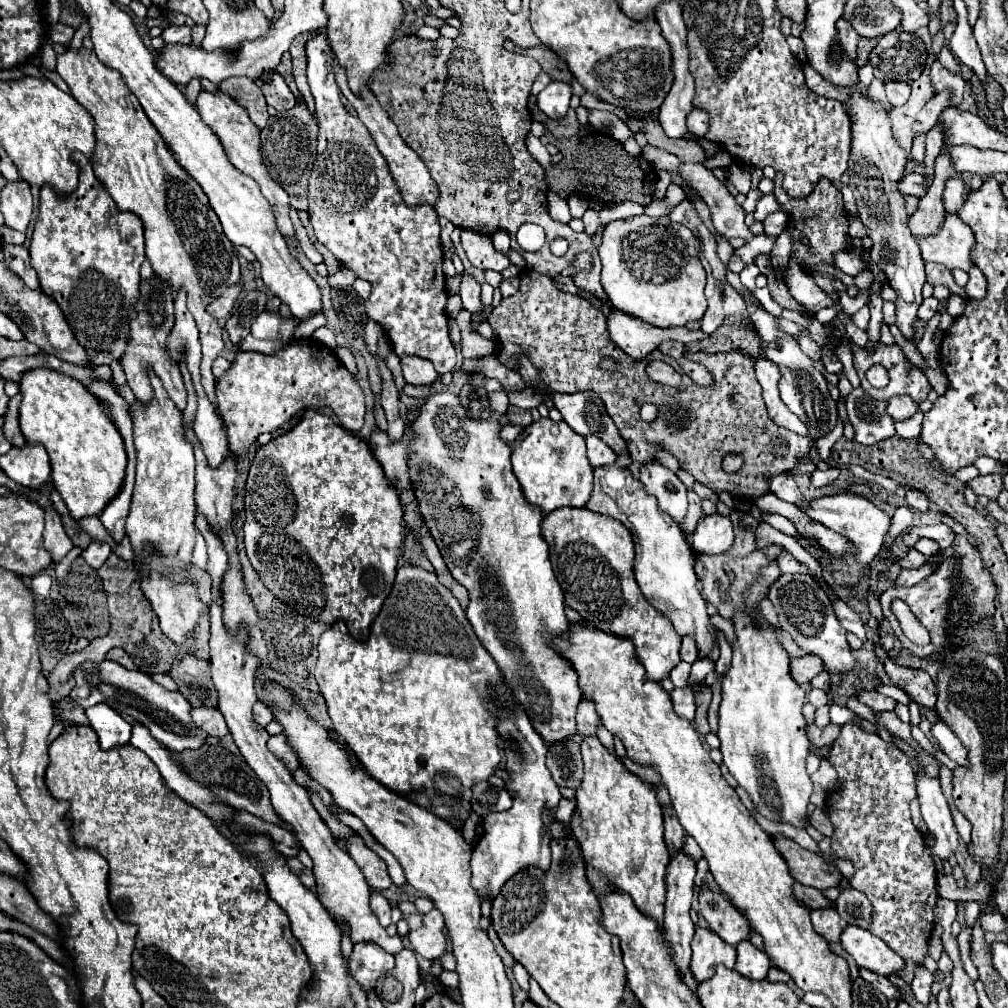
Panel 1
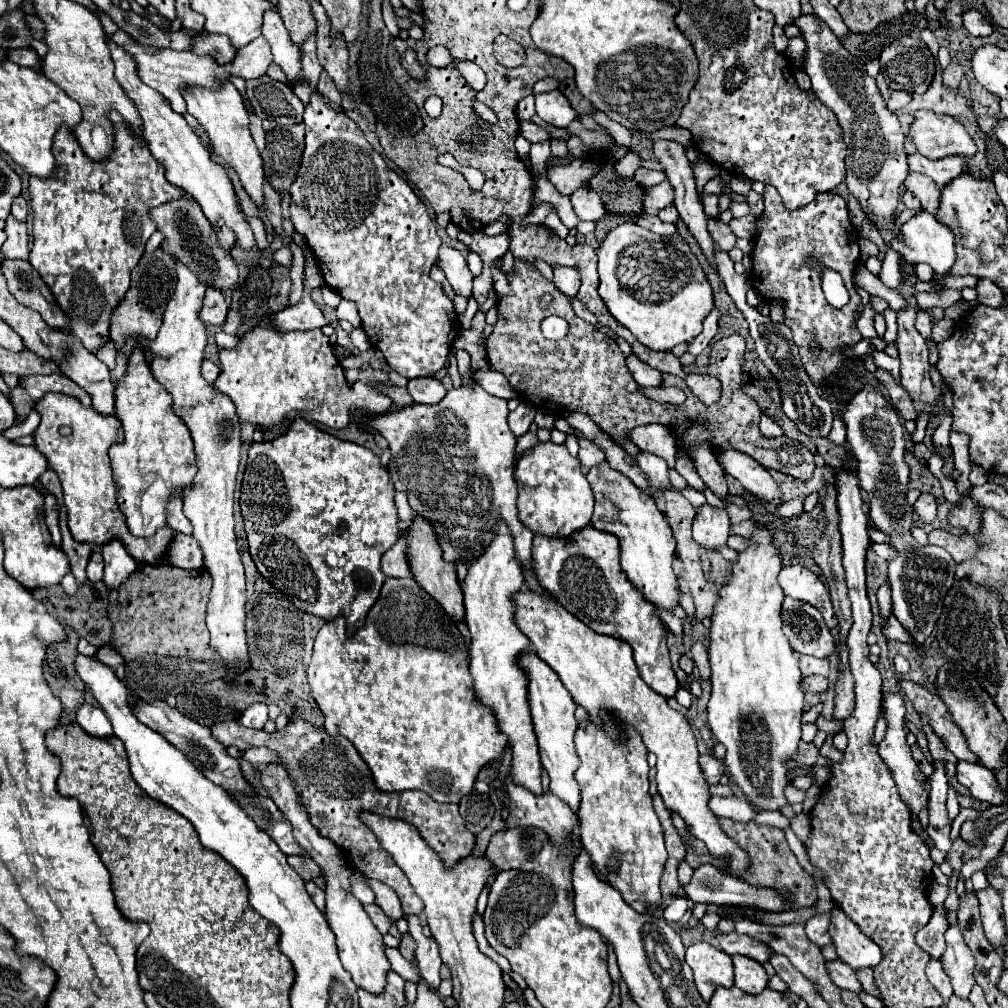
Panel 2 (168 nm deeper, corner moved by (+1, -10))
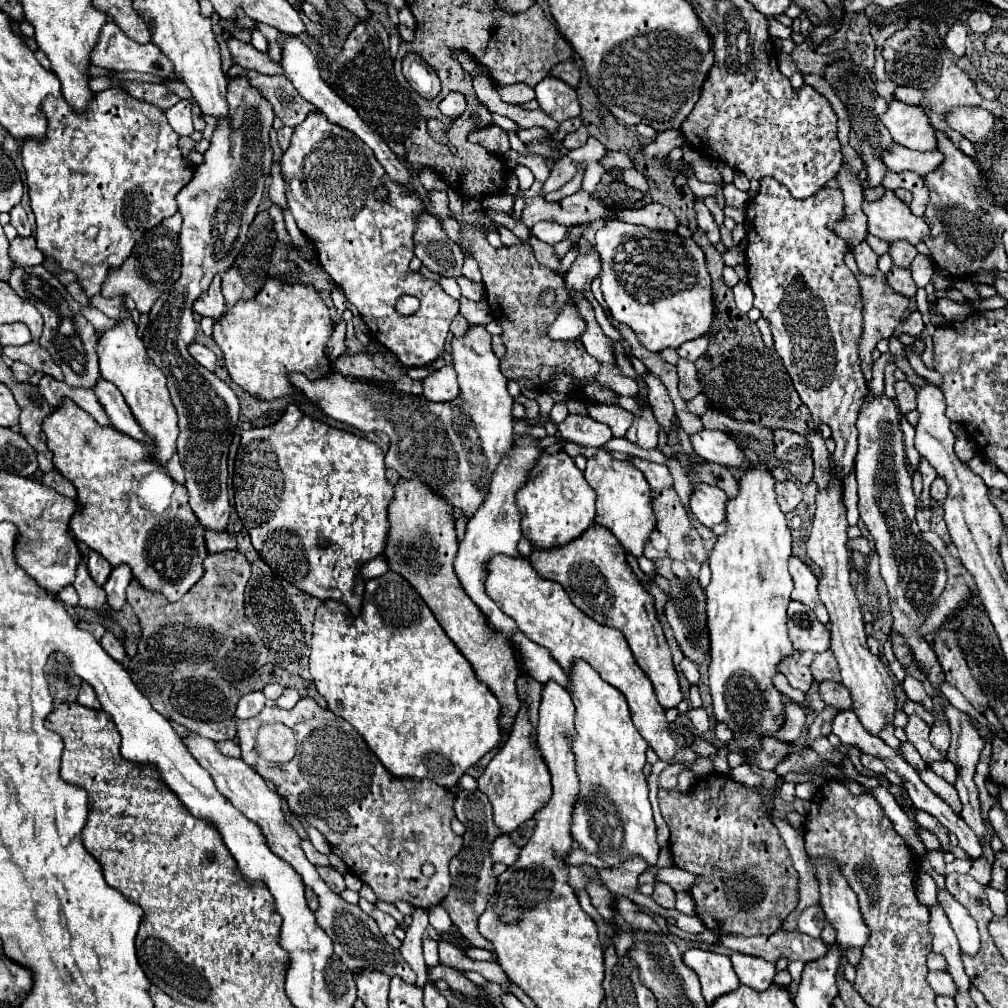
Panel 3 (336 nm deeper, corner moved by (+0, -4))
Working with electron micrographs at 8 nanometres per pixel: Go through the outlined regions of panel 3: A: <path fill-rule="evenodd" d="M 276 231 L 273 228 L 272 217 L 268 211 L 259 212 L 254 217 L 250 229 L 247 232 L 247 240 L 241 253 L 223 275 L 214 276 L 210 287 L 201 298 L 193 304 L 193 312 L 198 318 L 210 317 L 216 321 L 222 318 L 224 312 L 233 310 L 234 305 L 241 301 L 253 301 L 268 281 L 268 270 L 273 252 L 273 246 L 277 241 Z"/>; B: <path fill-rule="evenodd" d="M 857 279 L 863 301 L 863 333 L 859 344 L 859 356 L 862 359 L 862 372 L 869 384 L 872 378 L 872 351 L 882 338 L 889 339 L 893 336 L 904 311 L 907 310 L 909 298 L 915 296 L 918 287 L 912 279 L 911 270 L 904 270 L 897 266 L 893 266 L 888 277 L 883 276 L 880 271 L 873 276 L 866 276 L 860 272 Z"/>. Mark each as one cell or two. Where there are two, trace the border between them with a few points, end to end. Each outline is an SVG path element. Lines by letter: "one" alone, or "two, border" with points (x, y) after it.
A: two, border (221, 275), (220, 286), (227, 309)
B: two, border (887, 277), (886, 282), (908, 298)

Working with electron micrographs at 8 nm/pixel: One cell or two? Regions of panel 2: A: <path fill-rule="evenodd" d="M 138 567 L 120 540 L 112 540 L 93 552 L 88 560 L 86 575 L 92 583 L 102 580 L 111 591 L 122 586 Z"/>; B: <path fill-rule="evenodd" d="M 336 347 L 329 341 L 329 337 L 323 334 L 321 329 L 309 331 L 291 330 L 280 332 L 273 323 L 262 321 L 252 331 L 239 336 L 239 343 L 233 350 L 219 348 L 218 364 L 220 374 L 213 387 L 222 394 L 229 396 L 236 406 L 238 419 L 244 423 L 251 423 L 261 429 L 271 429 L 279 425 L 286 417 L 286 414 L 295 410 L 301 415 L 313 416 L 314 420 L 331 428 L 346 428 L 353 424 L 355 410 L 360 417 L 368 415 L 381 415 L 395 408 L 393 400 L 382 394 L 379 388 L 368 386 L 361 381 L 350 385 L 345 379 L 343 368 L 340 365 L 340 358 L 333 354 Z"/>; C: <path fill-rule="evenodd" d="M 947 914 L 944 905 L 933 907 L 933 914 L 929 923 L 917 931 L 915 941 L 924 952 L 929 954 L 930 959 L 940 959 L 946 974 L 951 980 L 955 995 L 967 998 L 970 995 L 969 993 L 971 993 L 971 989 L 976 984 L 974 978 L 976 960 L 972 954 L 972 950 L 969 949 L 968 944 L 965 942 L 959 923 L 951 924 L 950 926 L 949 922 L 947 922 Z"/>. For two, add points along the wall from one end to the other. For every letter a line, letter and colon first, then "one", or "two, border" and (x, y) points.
A: two, border (99, 549), (103, 558), (102, 580)
B: one
C: two, border (949, 925), (944, 931), (945, 949), (940, 959)

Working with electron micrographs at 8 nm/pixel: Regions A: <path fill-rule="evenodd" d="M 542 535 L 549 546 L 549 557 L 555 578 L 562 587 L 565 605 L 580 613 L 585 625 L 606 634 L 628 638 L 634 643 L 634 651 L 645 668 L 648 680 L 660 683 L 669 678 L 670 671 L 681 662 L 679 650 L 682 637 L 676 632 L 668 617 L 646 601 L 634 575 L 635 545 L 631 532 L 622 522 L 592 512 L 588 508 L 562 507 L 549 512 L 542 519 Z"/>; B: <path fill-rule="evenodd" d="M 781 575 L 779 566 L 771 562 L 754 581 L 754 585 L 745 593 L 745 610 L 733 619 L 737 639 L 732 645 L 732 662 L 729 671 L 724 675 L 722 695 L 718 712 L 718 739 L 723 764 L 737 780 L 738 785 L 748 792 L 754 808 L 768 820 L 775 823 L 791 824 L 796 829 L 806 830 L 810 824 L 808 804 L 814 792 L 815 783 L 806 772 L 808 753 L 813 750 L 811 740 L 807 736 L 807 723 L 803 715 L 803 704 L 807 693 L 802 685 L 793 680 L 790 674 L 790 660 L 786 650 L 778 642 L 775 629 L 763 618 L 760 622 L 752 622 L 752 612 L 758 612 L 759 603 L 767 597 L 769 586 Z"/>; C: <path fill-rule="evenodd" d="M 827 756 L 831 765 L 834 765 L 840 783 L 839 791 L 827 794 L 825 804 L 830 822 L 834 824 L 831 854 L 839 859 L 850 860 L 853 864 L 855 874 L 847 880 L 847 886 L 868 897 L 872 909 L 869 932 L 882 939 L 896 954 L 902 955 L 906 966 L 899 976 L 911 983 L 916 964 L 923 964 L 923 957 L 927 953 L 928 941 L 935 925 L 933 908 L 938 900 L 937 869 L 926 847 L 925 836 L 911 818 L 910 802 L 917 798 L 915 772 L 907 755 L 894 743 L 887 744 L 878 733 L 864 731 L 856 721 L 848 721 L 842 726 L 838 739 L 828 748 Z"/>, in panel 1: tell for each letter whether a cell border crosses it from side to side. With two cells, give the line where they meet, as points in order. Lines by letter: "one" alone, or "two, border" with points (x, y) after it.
A: one
B: one
C: one

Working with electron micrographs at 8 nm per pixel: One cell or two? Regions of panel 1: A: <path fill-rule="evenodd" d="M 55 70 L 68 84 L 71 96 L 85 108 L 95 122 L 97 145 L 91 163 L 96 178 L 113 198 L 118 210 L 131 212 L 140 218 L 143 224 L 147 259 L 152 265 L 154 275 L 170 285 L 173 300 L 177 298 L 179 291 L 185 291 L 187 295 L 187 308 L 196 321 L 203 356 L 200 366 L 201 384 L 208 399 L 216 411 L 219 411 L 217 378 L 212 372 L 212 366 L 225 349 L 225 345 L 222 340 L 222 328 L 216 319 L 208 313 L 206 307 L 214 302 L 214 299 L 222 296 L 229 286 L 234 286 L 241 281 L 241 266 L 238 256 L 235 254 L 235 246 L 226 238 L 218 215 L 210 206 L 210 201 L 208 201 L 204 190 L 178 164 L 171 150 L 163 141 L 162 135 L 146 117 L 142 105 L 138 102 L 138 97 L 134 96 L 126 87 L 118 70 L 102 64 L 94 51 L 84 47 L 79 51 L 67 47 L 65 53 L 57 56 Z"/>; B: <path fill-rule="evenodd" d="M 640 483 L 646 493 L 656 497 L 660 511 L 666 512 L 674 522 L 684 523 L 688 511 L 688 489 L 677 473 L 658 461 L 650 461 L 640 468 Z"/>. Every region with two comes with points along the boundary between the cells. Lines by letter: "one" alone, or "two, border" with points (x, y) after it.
A: one
B: one

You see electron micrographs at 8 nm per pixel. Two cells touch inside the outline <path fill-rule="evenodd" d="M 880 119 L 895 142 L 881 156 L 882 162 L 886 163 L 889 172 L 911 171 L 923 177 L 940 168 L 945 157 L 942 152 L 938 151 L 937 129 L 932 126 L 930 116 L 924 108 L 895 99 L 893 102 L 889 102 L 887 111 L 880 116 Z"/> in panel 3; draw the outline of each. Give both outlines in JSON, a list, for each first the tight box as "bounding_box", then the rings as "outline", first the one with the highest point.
[{"bounding_box":[880,99,938,152],"outline":[[[895,99],[880,119],[895,144],[919,152],[938,149],[937,129],[924,108]]]},{"bounding_box":[882,144,944,176],"outline":[[[892,144],[890,149],[882,153],[882,162],[886,163],[889,172],[902,173],[911,171],[925,176],[935,172],[940,168],[944,162],[944,154],[938,149],[929,152],[919,152],[919,150],[912,150],[899,146],[899,144]]]}]

